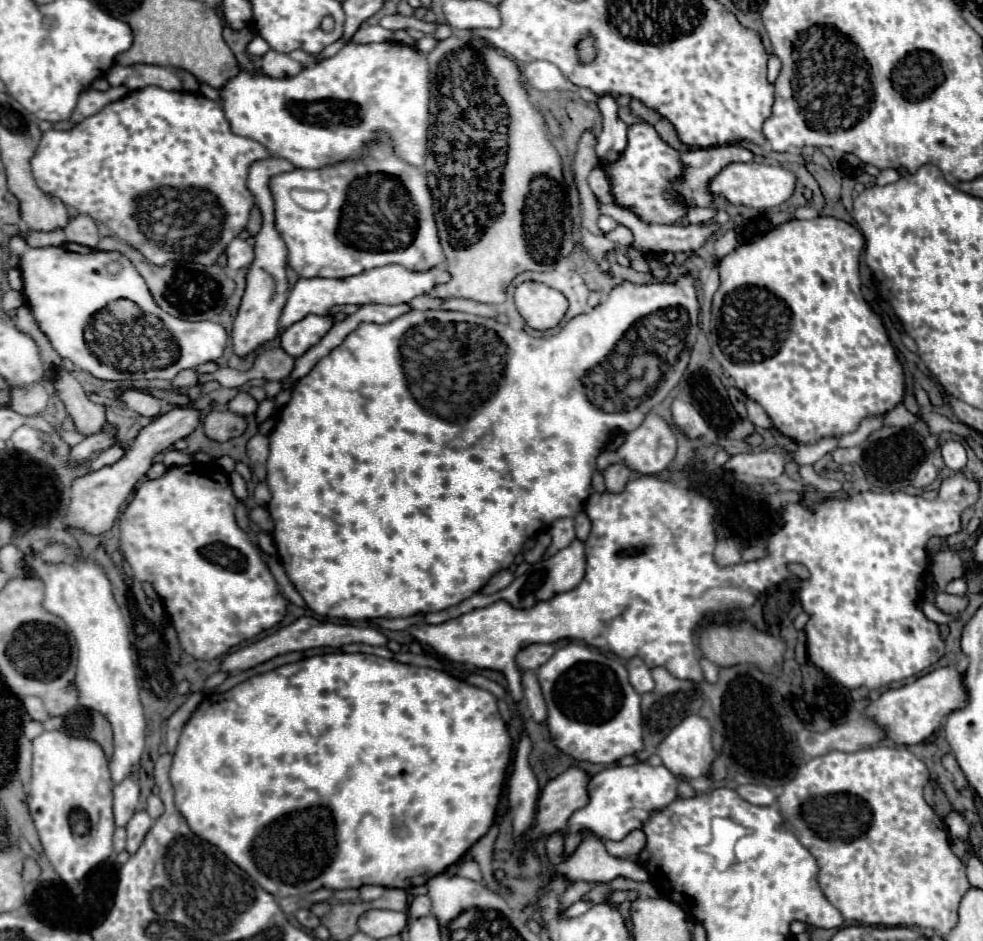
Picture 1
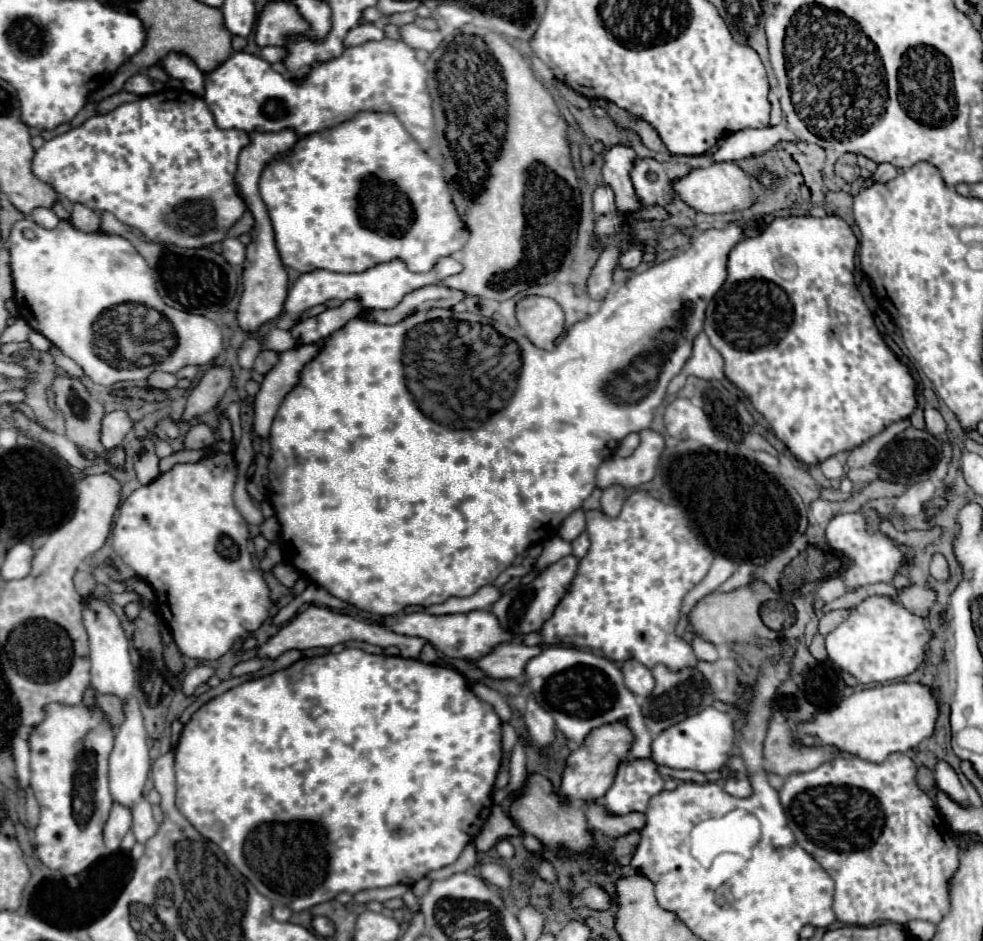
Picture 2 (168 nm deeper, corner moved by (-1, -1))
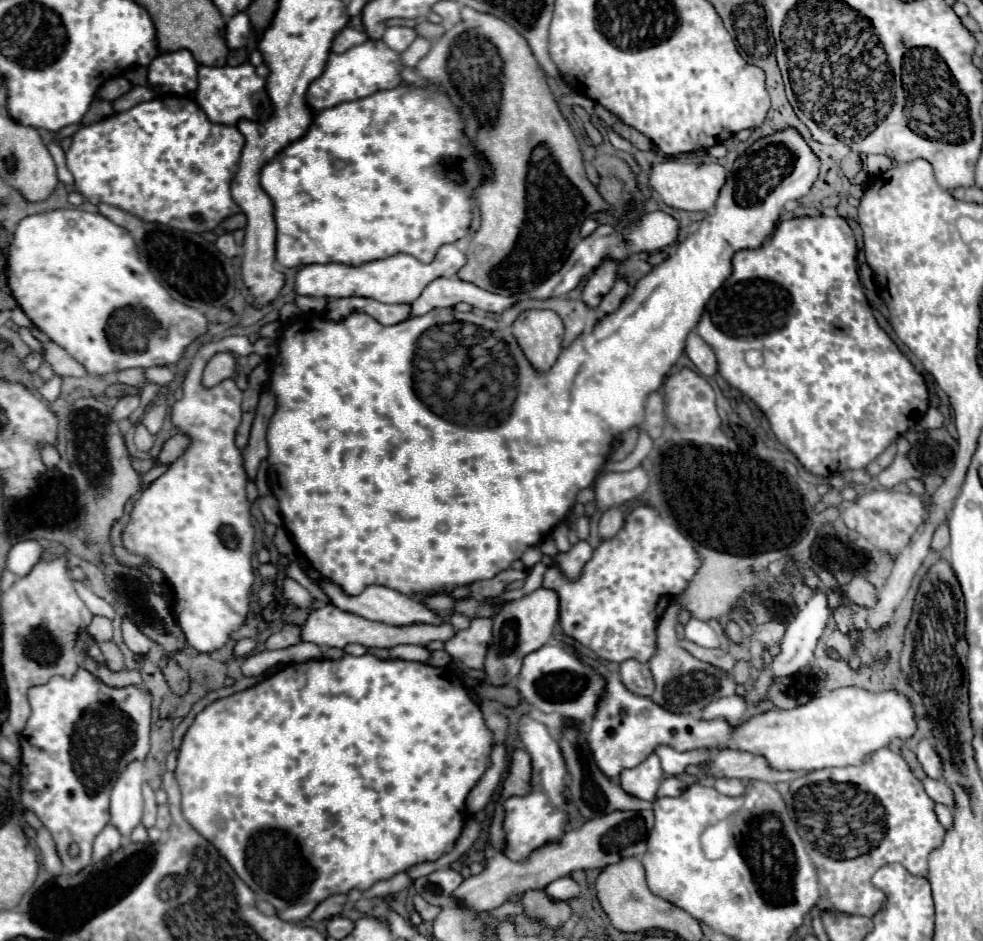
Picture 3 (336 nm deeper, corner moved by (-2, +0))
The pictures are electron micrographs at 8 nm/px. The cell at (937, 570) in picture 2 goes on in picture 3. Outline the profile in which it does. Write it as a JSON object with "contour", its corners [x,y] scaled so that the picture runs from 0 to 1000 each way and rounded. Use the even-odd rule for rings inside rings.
{"contour":[[[956,557],[954,563],[950,565],[950,572],[948,572],[948,584],[950,587],[958,587],[966,576],[966,567],[964,567],[964,559],[962,557]]]}

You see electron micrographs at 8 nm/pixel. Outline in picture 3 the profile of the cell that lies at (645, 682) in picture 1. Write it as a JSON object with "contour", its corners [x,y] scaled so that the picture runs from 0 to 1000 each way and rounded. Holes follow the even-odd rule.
{"contour":[[[647,701],[633,704],[631,706],[631,723],[641,735],[645,735],[649,740],[663,740],[665,721],[663,721],[659,706],[653,706]]]}

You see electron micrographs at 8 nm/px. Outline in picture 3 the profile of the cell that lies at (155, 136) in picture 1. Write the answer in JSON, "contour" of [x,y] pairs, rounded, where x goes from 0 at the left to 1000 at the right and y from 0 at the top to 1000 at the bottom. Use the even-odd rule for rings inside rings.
{"contour":[[[165,100],[128,119],[83,134],[75,142],[73,153],[65,164],[67,179],[75,187],[75,196],[69,198],[69,202],[81,204],[94,217],[106,215],[118,219],[146,236],[208,249],[218,244],[226,234],[244,225],[244,219],[234,206],[234,193],[242,181],[246,157],[248,145],[240,134],[216,132],[193,102]]]}

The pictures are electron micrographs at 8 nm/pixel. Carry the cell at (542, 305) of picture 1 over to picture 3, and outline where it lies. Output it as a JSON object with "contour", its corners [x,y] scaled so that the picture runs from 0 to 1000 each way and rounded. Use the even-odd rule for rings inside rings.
{"contour":[[[535,329],[523,346],[523,359],[529,363],[535,380],[545,393],[557,393],[572,372],[574,344],[564,329]]]}

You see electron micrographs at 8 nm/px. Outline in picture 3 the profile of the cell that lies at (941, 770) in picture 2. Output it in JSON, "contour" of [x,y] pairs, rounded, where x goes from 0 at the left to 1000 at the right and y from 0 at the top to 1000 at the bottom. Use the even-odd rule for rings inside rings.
{"contour":[[[938,786],[932,795],[932,801],[934,801],[934,808],[936,808],[940,820],[946,827],[956,829],[960,825],[960,812],[958,812],[958,806],[952,801],[948,786]]]}

